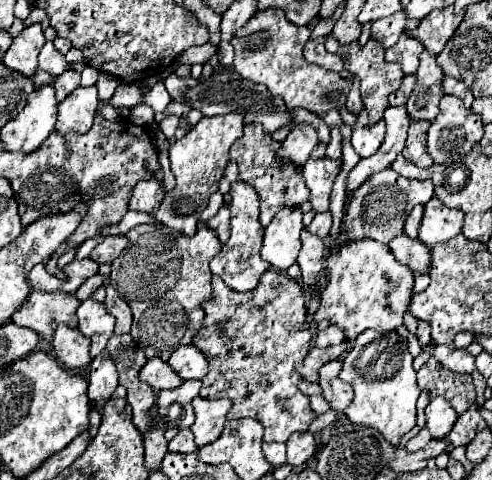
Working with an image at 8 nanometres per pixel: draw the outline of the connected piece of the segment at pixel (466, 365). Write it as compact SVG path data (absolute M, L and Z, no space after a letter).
M438 345L434 347L432 355L450 371L456 373L472 373L476 369L476 359L466 349L458 349L454 345Z

